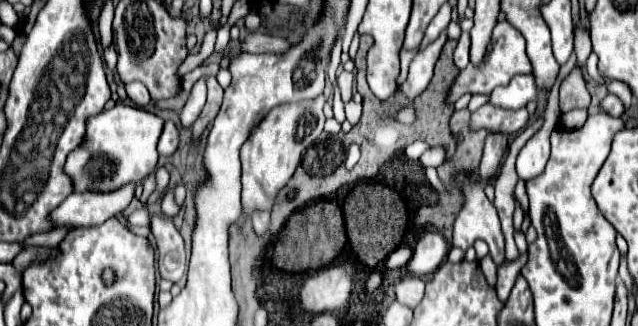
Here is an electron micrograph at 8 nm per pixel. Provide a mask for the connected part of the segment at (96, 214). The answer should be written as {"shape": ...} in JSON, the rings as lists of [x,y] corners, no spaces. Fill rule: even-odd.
{"shape":[[[127,184],[115,192],[83,192],[71,194],[59,208],[51,212],[55,228],[91,228],[103,224],[111,216],[119,216],[131,202],[135,184]]]}

